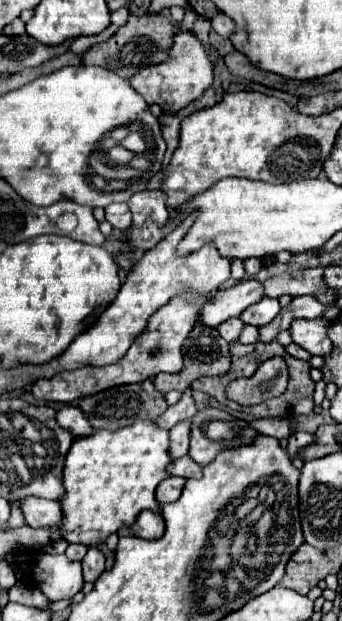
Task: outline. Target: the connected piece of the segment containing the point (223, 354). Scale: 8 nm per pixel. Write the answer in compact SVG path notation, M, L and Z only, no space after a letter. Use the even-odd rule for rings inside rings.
M202 324L194 326L190 336L182 344L182 354L184 354L184 366L182 366L182 370L178 374L158 374L154 378L154 386L158 388L158 392L162 392L162 394L166 394L170 390L184 392L186 388L190 388L190 384L196 378L202 378L202 376L222 376L222 374L226 374L230 370L228 342L218 336L216 328L202 326Z

